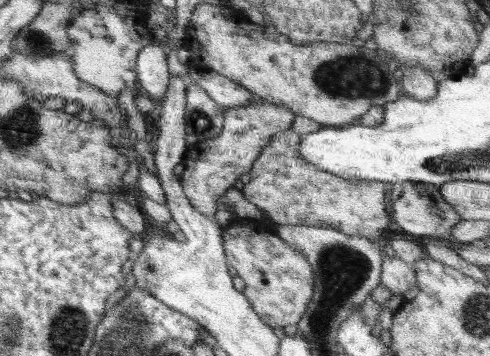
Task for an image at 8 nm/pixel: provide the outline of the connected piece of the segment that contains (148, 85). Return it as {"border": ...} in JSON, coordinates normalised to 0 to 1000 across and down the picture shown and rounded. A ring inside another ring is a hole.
{"border":[[[322,115],[300,126],[280,154],[280,244],[294,250],[314,287],[331,287],[345,236],[347,202],[339,166],[335,138]]]}

